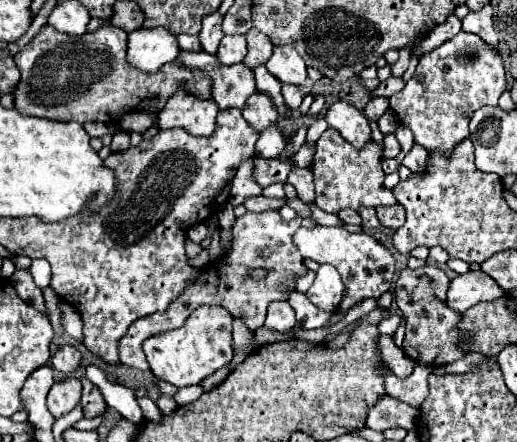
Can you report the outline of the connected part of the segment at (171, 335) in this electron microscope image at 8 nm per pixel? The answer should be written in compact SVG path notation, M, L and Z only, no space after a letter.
M203 305L189 317L187 325L183 325L181 329L149 337L143 343L143 349L151 365L151 373L175 387L199 385L205 377L213 375L233 359L231 321L233 319L229 317L227 309Z

